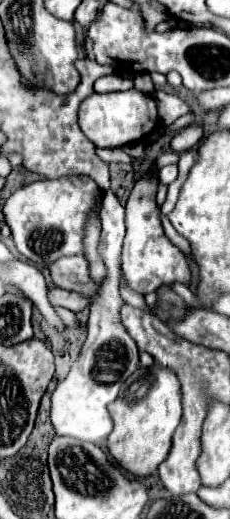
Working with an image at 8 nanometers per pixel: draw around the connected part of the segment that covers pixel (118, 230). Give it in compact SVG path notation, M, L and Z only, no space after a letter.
M113 191L105 193L101 207L101 223L103 231L99 253L107 265L107 279L101 289L101 295L91 307L91 315L87 321L87 341L83 343L81 355L51 395L51 423L55 427L55 433L89 443L101 443L111 433L113 423L109 419L107 405L117 397L125 379L139 365L137 343L133 343L129 333L119 323L119 307L123 305L123 299L119 295L119 265L121 247L125 239L125 207L117 201Z

